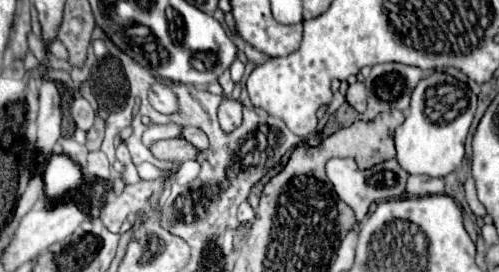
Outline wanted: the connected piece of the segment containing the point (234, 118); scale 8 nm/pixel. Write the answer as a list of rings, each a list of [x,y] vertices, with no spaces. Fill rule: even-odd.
[[[229,96],[228,98],[223,98],[223,102],[221,102],[221,106],[223,104],[228,104],[228,122],[224,120],[224,125],[220,125],[225,132],[231,132],[233,128],[237,128],[239,124],[241,124],[241,102],[237,100],[237,98],[233,98],[233,96]]]

